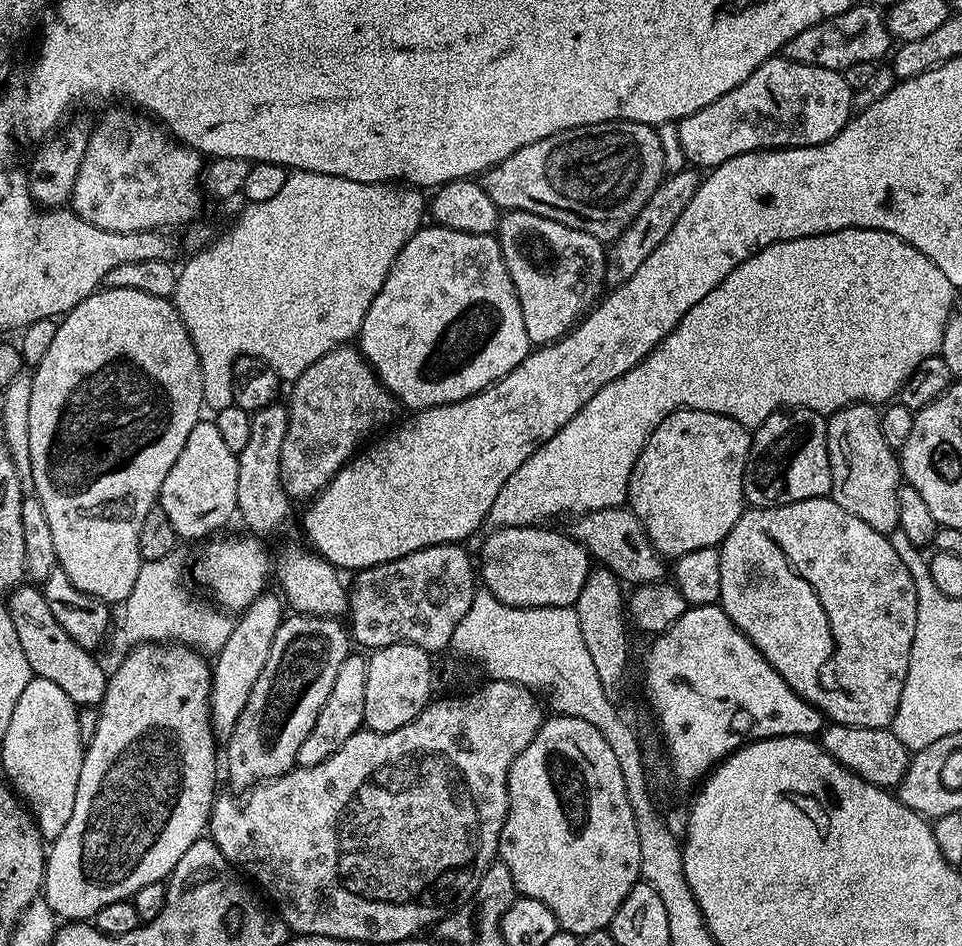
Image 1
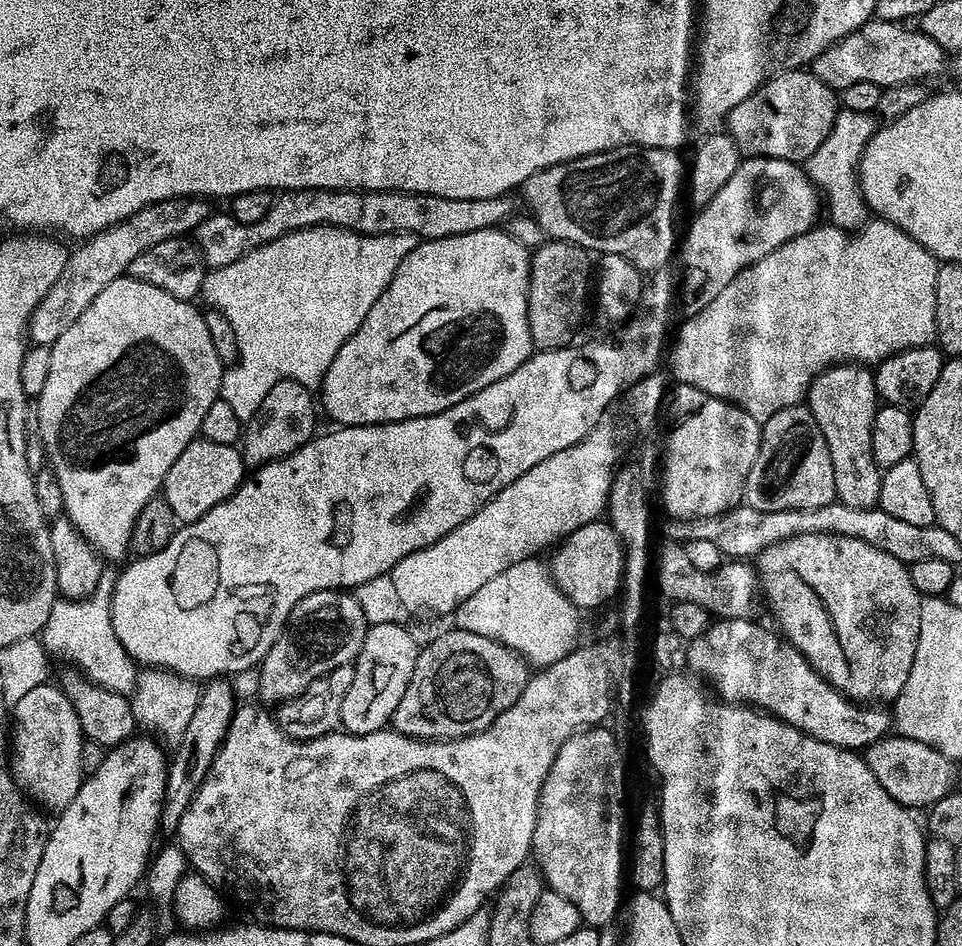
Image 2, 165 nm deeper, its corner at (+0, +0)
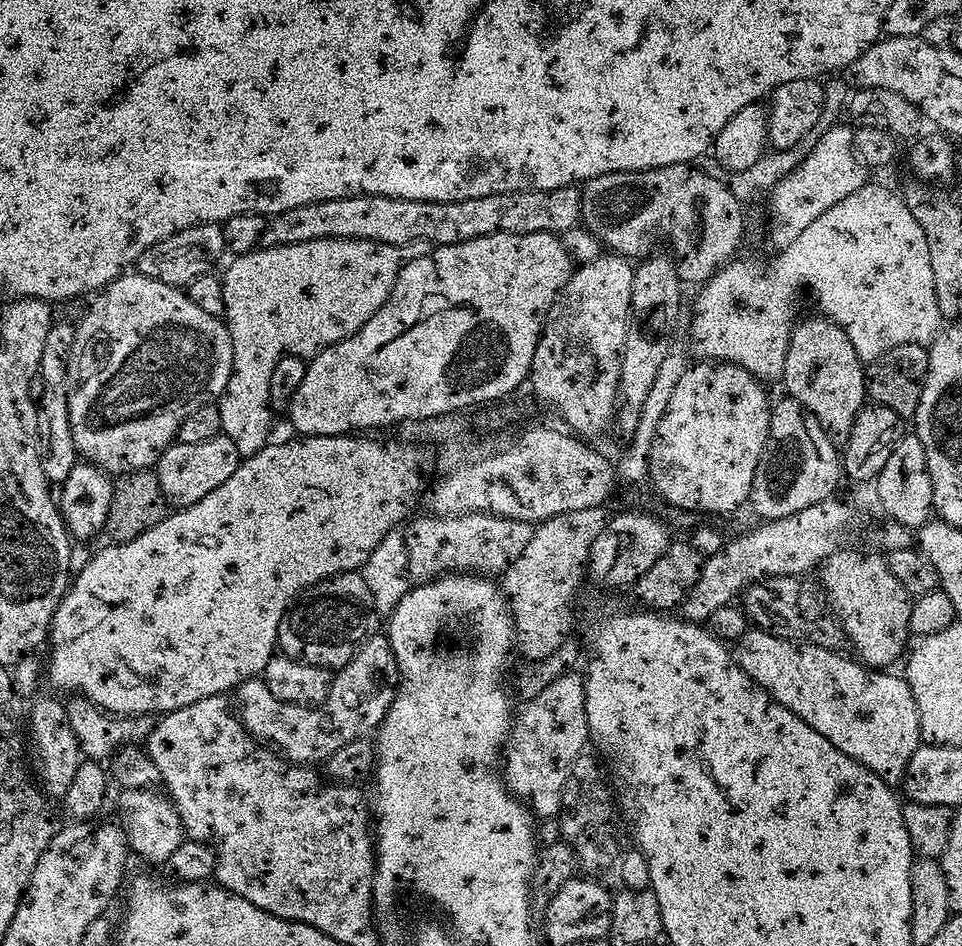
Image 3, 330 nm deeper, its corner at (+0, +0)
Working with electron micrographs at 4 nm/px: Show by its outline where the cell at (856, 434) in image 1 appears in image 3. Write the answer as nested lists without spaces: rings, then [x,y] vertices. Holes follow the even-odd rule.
[[[823,314],[815,315],[805,320],[797,319],[792,325],[782,385],[791,399],[818,418],[818,426],[822,426],[829,438],[842,442],[850,434],[854,418],[858,418],[866,403],[865,365],[858,358],[854,342],[850,342],[846,330]]]

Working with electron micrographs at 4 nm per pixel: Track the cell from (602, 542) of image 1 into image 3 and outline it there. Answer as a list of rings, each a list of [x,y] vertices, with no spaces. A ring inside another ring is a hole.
[[[769,576],[766,580],[751,584],[742,593],[744,614],[755,627],[778,638],[833,650],[843,649],[843,644],[846,644],[844,625],[829,608],[824,589],[815,579],[808,579],[812,578]]]

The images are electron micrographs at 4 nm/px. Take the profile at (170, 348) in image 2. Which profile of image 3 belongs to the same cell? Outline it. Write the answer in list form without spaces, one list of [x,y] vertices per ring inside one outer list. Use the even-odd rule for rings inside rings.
[[[135,270],[119,276],[93,300],[96,301],[89,306],[88,313],[81,318],[80,324],[75,325],[76,337],[71,350],[68,352],[70,434],[74,434],[74,446],[77,453],[87,463],[96,464],[109,474],[148,470],[160,459],[165,448],[175,441],[178,426],[182,426],[182,418],[186,418],[186,414],[198,410],[198,406],[213,403],[214,398],[218,398],[223,392],[227,392],[230,374],[232,373],[232,363],[234,362],[234,350],[232,349],[232,339],[228,333],[228,325],[221,317],[206,314],[206,310],[194,306],[194,302],[190,302],[187,291],[174,286],[166,286],[166,282],[154,282],[154,278],[146,278]]]

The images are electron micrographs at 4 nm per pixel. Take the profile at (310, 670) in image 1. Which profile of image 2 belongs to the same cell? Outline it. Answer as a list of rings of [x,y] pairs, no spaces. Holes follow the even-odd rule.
[[[329,590],[326,592],[311,592],[296,603],[287,624],[280,630],[280,637],[270,646],[264,659],[258,665],[260,672],[260,696],[264,700],[279,702],[289,700],[306,691],[321,676],[326,676],[336,668],[351,665],[360,653],[364,635],[369,630],[367,618],[363,616],[362,607],[355,597],[344,590]]]

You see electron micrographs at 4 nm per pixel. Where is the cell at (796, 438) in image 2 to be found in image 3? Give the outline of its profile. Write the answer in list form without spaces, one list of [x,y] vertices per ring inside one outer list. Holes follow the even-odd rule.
[[[783,399],[771,405],[766,446],[762,450],[762,458],[758,458],[758,470],[754,470],[754,482],[748,495],[750,508],[764,522],[786,518],[790,514],[798,514],[798,510],[806,510],[806,506],[833,499],[837,495],[836,487],[842,481],[841,453],[834,441],[822,430],[822,426],[818,426],[818,418],[814,418],[814,414],[807,412],[798,401]]]

